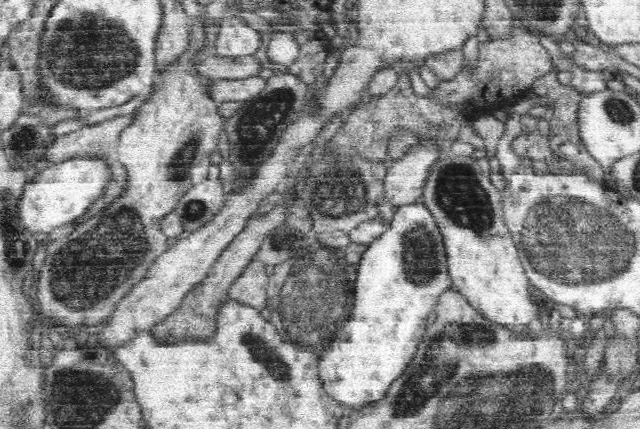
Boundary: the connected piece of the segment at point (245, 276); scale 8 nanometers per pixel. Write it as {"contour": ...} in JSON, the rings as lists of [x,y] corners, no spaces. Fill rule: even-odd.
{"contour":[[[259,259],[251,261],[239,280],[234,282],[230,290],[230,298],[241,304],[248,304],[261,312],[267,308],[266,288],[268,277],[273,274],[274,265],[264,264]]]}

